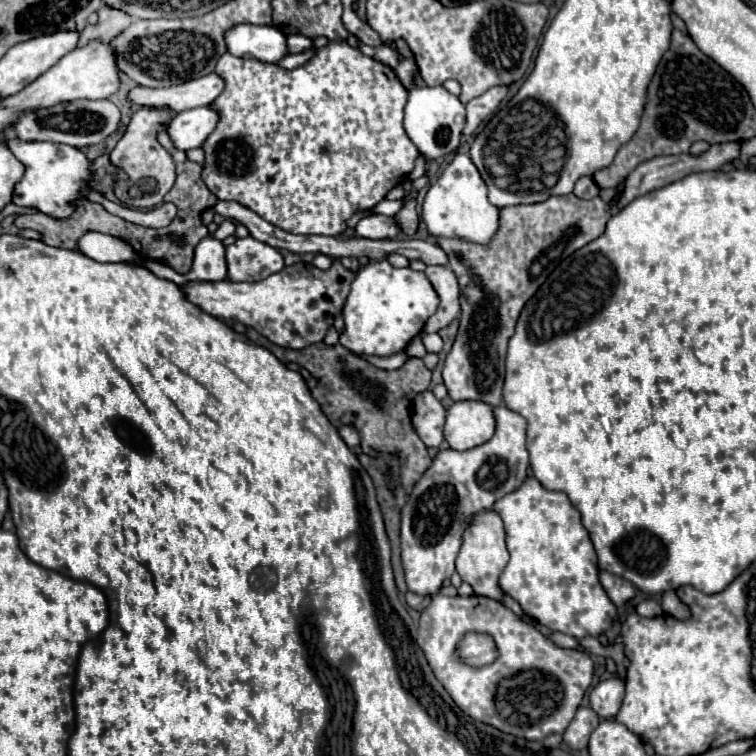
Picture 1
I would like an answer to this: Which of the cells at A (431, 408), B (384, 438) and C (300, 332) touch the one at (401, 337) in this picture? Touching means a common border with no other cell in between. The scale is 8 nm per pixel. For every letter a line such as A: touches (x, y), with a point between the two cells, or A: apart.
A: apart
B: touches (348, 349)
C: touches (349, 292)

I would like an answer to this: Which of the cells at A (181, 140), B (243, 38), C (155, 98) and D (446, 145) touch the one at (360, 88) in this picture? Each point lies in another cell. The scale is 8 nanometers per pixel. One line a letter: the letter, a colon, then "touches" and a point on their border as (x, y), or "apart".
A: touches (217, 123)
B: touches (252, 58)
C: touches (223, 88)
D: touches (405, 128)

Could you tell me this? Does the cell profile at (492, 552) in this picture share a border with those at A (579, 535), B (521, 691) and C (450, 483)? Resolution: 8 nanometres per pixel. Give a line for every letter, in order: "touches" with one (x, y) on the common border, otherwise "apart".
A: touches (507, 550)
B: touches (487, 597)
C: touches (463, 534)

